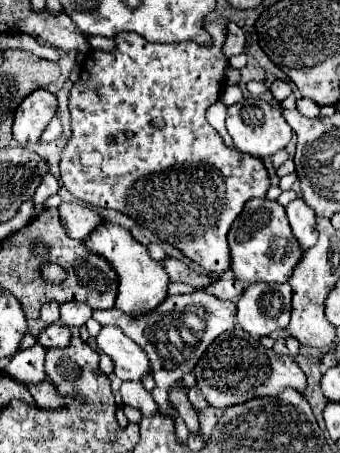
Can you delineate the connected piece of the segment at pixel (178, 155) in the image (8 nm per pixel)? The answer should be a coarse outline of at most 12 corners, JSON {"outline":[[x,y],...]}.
{"outline":[[228,18],[114,36],[68,96],[62,182],[208,274],[270,188],[206,120]]}

